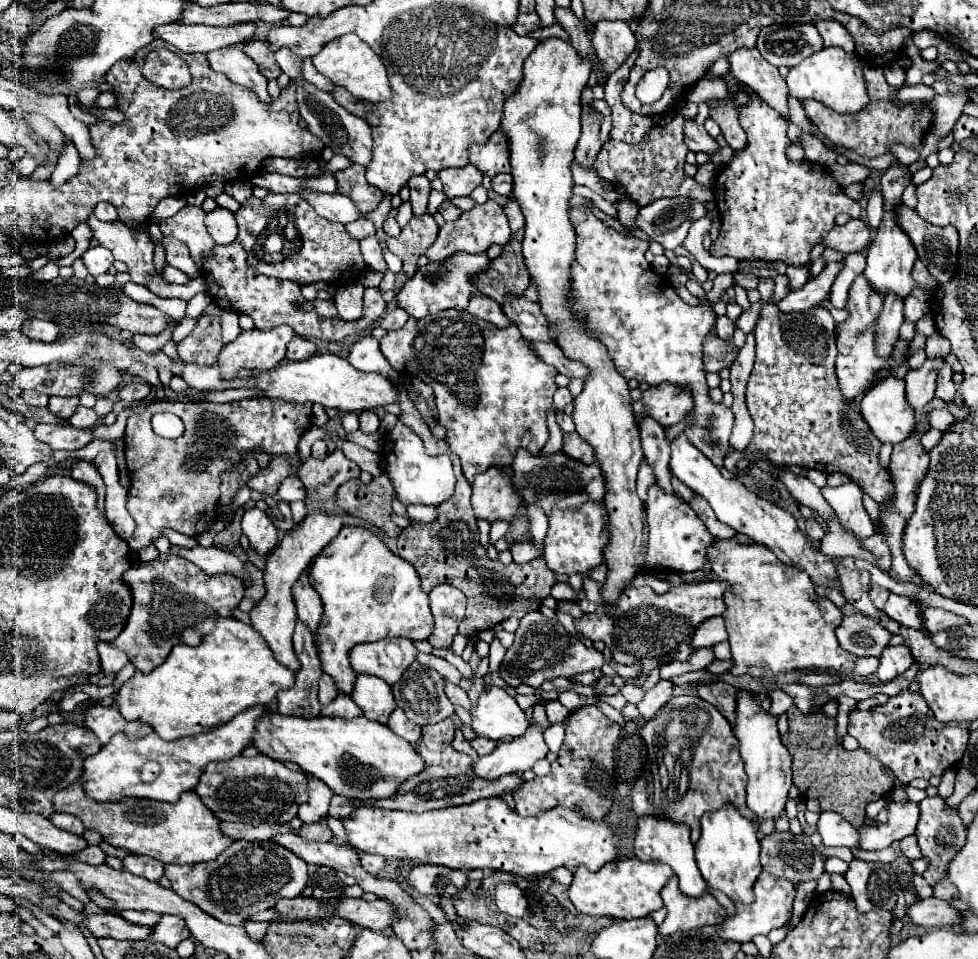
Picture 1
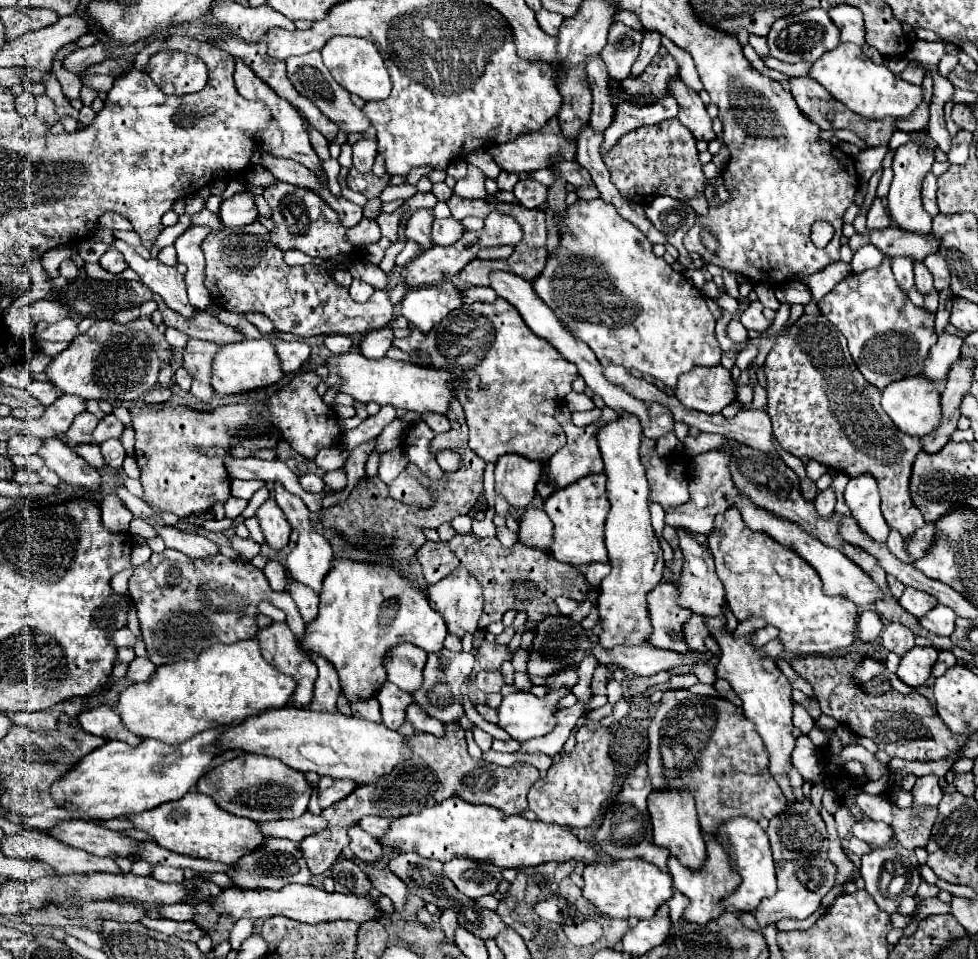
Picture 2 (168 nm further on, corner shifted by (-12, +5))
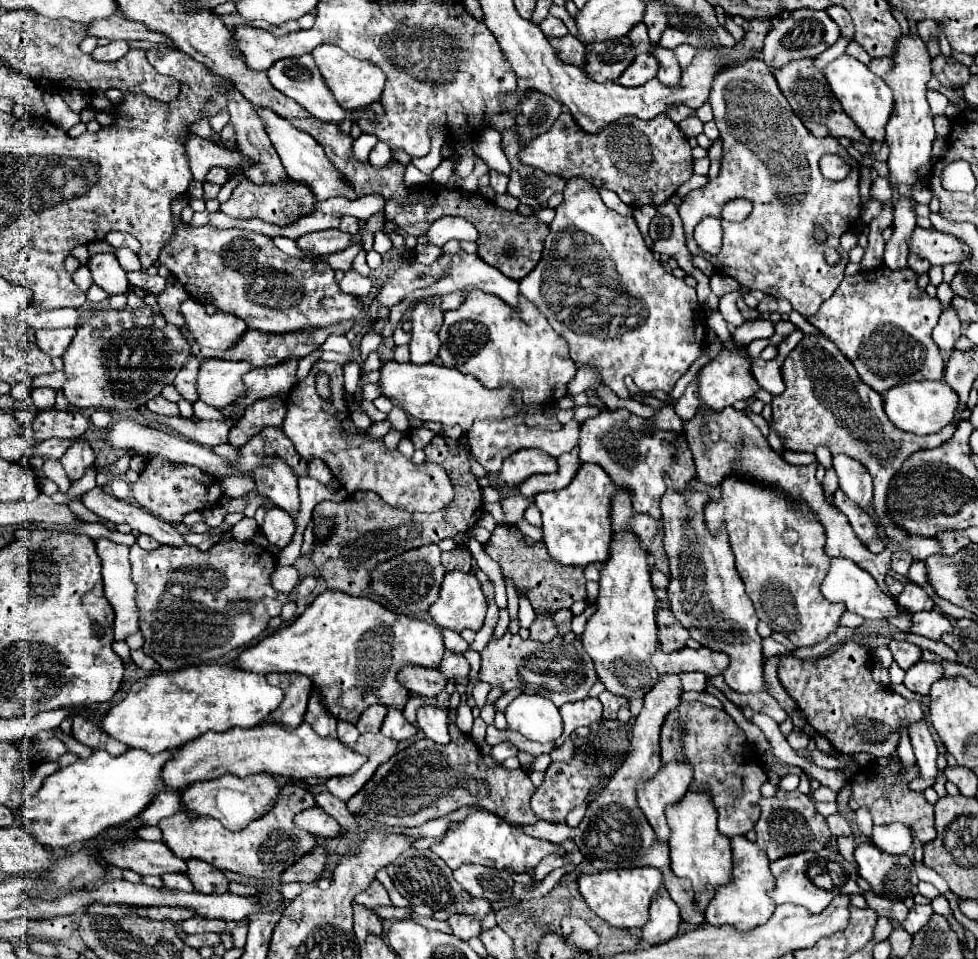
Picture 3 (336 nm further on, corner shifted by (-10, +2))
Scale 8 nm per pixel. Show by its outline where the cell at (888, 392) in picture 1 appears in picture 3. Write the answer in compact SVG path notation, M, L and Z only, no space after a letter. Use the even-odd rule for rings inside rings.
M942 380L908 382L908 384L900 384L900 386L894 386L892 390L884 392L884 410L890 418L890 422L898 430L926 436L926 434L940 432L946 424L952 422L954 410L956 410L956 392L952 392L952 388Z

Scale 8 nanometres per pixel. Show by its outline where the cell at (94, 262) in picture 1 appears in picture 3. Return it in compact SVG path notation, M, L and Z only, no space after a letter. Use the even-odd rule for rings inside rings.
M94 254L90 258L90 266L88 268L92 270L94 284L104 288L110 296L128 292L130 282L128 282L126 272L122 270L122 266L118 264L114 254Z

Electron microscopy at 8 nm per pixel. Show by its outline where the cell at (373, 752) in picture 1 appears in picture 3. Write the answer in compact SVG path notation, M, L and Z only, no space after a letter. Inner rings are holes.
M264 722L256 728L234 728L228 732L206 732L204 736L184 744L176 750L176 760L164 766L164 782L168 788L186 788L198 780L210 780L222 774L236 774L240 778L268 772L294 780L306 778L332 778L354 774L368 758L354 748L340 742L340 738L324 738L302 722L298 728L288 728L276 722Z

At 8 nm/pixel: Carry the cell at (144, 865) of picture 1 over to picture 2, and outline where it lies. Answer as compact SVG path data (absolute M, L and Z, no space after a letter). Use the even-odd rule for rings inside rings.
M154 867L154 873L152 873L154 879L162 881L162 883L184 883L184 871L182 869L176 869L176 867Z

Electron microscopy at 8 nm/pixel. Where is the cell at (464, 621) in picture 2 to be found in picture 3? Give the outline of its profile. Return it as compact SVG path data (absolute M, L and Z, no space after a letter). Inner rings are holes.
M446 572L444 580L442 580L442 588L440 588L440 596L438 600L430 606L430 616L434 618L434 622L440 628L450 628L454 632L462 632L466 628L478 632L484 624L484 616L486 616L486 598L480 590L480 582L476 580L476 576L472 572L464 574L464 572Z

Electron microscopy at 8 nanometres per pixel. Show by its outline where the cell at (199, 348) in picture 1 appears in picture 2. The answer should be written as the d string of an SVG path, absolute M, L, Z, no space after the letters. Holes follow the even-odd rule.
M190 339L184 347L184 363L182 367L188 371L190 377L198 379L200 383L210 385L210 365L212 359L216 355L216 351L220 349L220 345L216 343L208 343L208 341L196 341Z

